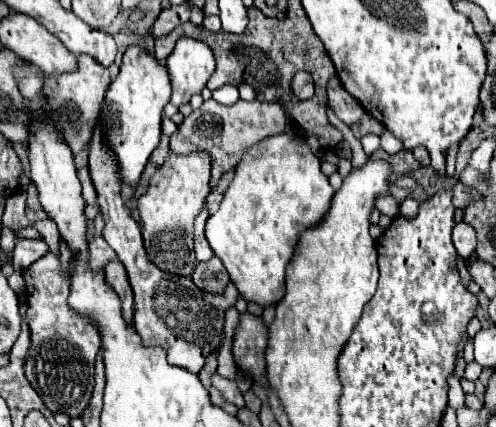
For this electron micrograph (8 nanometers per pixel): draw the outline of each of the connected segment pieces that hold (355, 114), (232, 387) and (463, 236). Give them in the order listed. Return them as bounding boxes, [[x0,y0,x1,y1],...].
[[328,77,364,125],[212,373,244,407],[452,223,476,259]]

